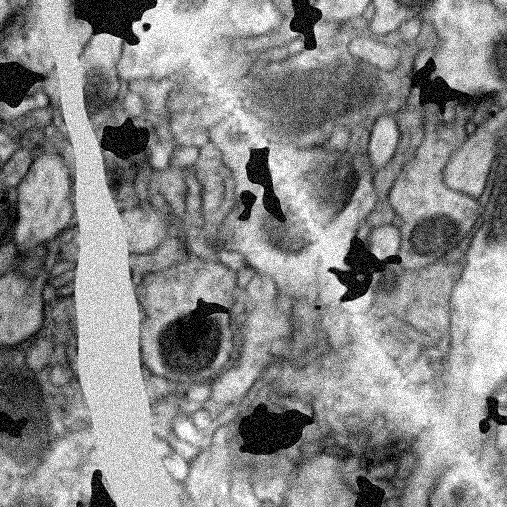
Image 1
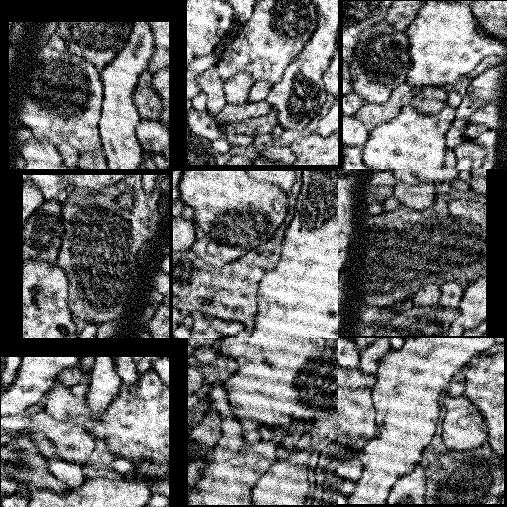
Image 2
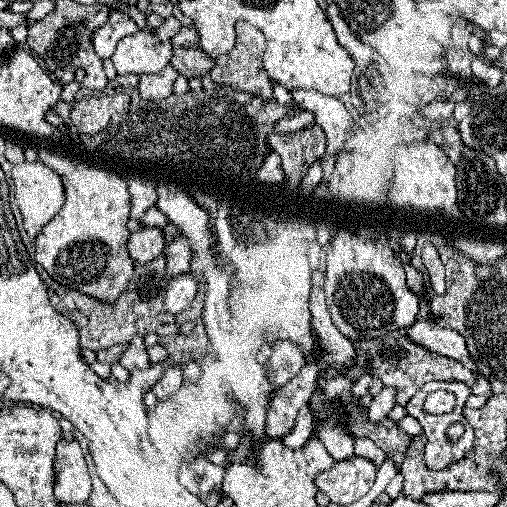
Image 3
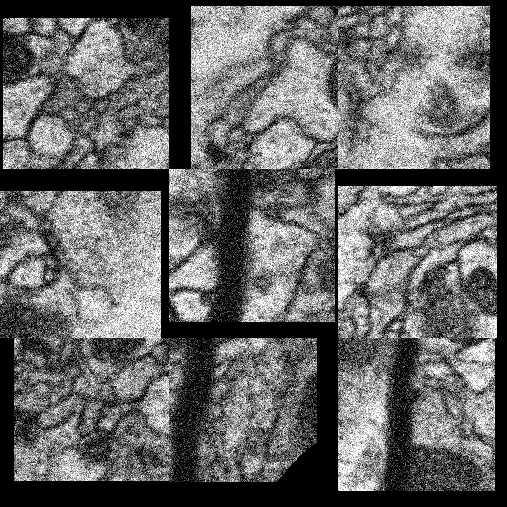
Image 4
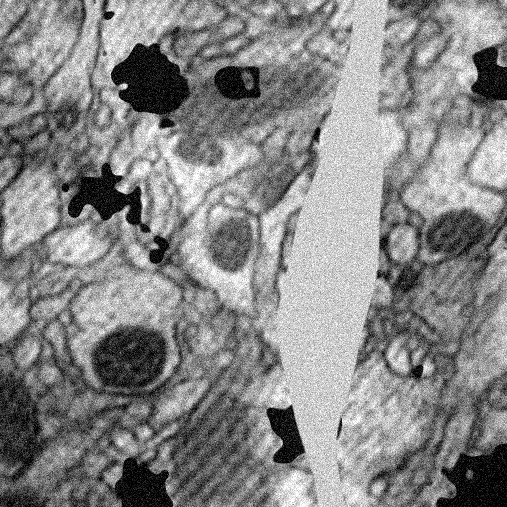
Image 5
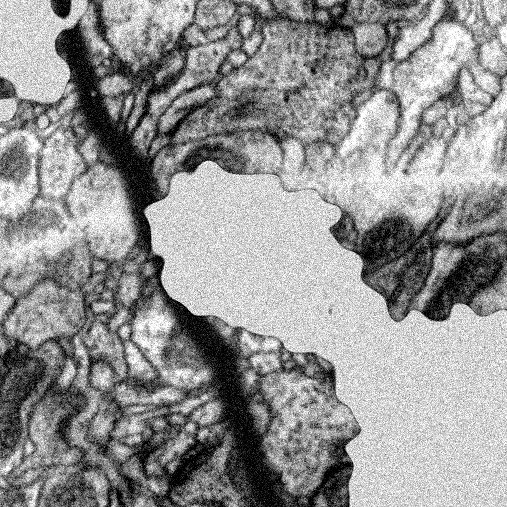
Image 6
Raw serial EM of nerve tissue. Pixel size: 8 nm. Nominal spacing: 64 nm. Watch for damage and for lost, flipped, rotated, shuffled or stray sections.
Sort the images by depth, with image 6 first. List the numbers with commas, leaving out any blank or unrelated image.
6, 4, 5, 1, 2, 3

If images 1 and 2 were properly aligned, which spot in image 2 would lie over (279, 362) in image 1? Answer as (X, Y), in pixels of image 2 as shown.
(58, 388)

